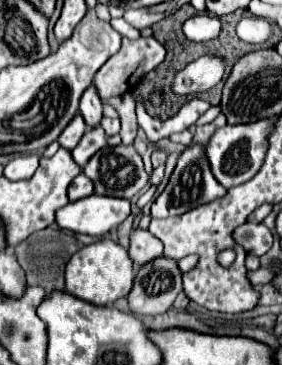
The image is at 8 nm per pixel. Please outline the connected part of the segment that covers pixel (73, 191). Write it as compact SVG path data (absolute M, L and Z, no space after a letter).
M80 173L78 177L74 177L74 181L72 181L70 187L68 187L68 197L70 197L70 201L88 197L88 195L92 195L92 193L94 193L94 185L92 185L92 181L90 181L84 173Z

